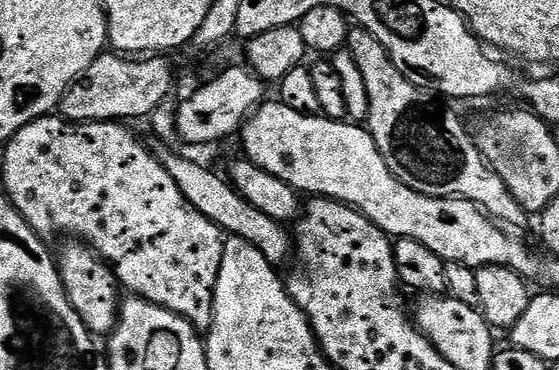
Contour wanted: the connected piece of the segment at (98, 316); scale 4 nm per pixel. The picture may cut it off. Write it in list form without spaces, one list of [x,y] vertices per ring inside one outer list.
[[[81,240],[67,241],[62,251],[57,251],[56,261],[58,275],[66,289],[68,300],[72,308],[80,316],[84,328],[92,336],[109,336],[118,326],[118,312],[120,309],[119,287],[116,285],[114,271],[90,249],[87,243]]]

